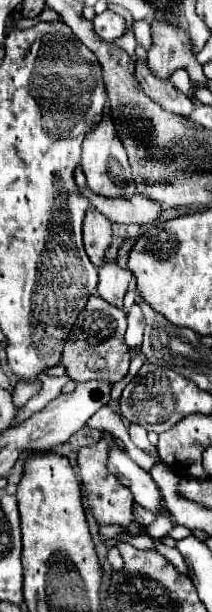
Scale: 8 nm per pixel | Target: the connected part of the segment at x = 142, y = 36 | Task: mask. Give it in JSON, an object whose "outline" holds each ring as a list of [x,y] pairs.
{"outline":[[[145,18],[144,20],[136,20],[133,22],[133,30],[137,43],[142,45],[146,50],[150,48],[151,44],[151,33],[150,24],[151,18]]]}

